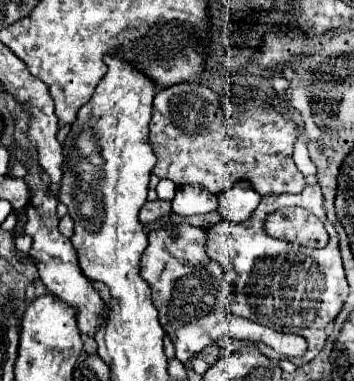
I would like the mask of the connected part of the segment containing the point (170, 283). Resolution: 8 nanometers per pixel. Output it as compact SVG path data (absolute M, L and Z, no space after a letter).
M181 223L175 227L179 237L169 235L169 231L149 231L149 245L141 255L139 271L147 279L153 295L153 305L159 311L159 323L175 345L175 357L187 365L197 357L207 345L209 339L217 341L223 335L231 335L241 341L265 343L271 349L279 351L285 357L301 357L307 351L307 343L301 335L283 335L269 327L261 327L247 319L227 315L227 301L233 299L233 287L219 263L211 261L203 249L207 241L207 231Z

